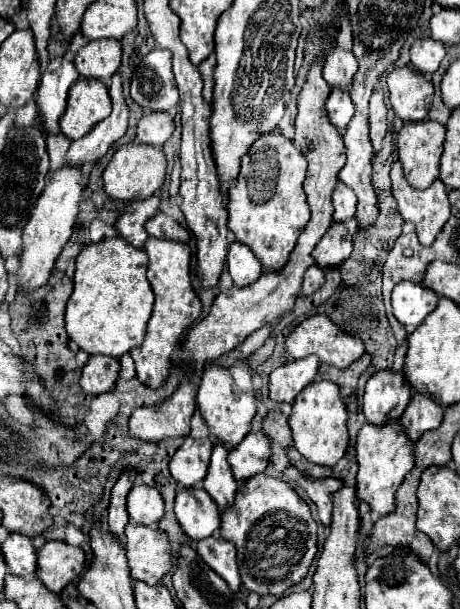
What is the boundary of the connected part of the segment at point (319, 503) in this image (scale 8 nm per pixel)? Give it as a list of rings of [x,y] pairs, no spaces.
[[[296,474],[296,484],[308,494],[308,498],[316,504],[318,510],[318,518],[322,520],[324,526],[330,524],[330,514],[332,514],[332,502],[330,502],[330,494],[336,488],[342,488],[342,480],[338,478],[310,478],[304,474]]]

